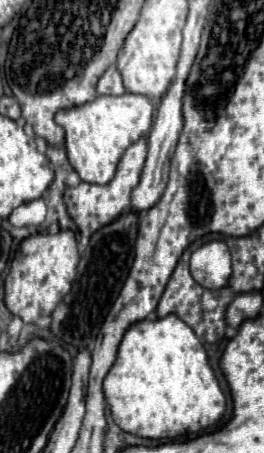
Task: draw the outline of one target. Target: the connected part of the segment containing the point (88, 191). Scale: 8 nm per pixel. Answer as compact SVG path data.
M140 138L138 142L134 142L122 156L118 168L116 168L116 176L100 186L100 184L88 184L88 182L80 182L76 188L66 188L64 192L64 204L66 210L70 214L70 218L76 222L78 230L82 236L90 236L96 230L100 230L102 226L110 224L112 220L116 220L120 214L124 214L130 208L130 194L132 190L138 186L140 180L140 172L144 168L144 160L146 160L146 140Z

